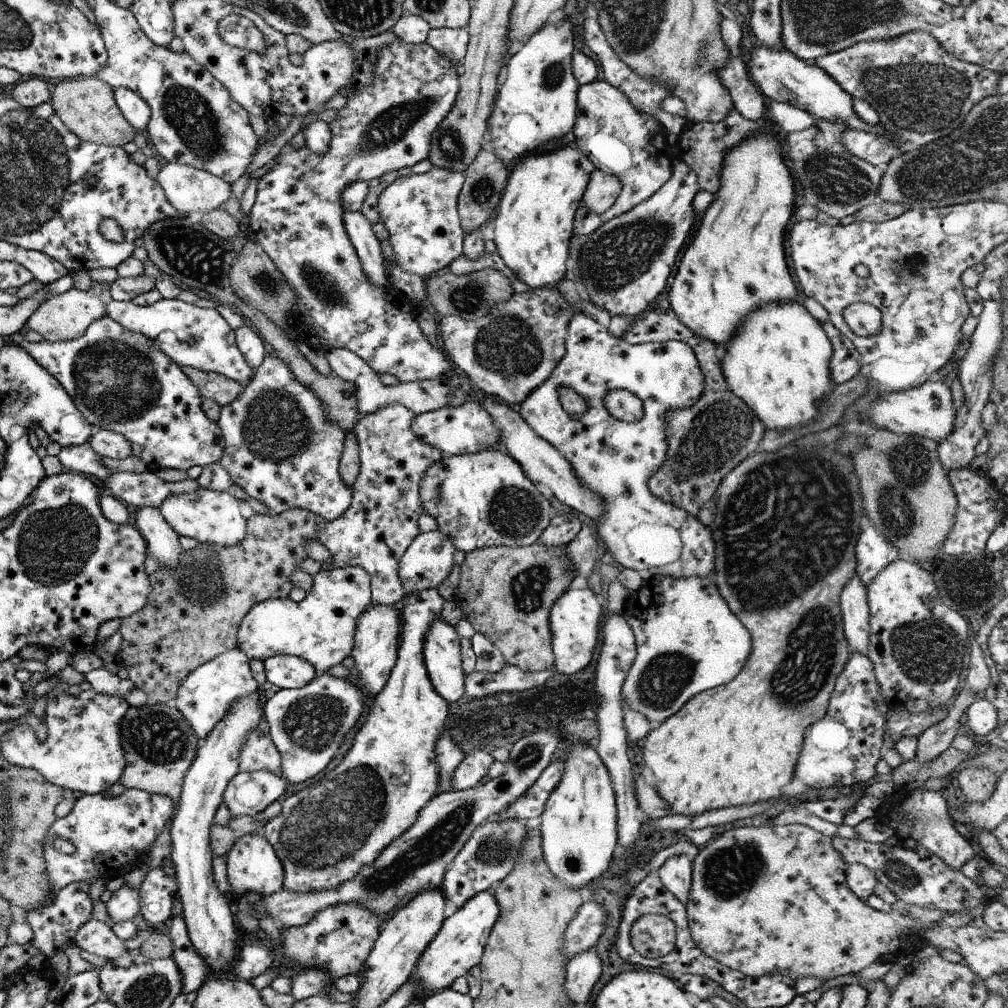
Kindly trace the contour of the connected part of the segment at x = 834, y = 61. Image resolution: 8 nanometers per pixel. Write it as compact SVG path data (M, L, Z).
M924 30L890 40L858 42L807 63L821 68L854 99L862 98L876 108L882 128L909 148L950 136L964 127L976 104L998 95L997 72L954 58Z

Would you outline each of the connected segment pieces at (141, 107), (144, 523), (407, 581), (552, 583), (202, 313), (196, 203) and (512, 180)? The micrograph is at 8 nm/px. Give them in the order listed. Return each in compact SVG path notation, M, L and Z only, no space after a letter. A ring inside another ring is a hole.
M117 88L114 98L124 118L136 129L145 130L150 122L151 110L148 104L129 88Z
M144 506L133 509L132 513L134 525L140 531L143 540L146 540L148 553L160 561L161 568L177 567L183 549L178 534L170 528L159 508Z
M439 528L429 532L420 533L410 543L408 550L400 559L398 574L402 580L402 586L406 588L406 593L422 592L422 590L432 590L448 578L454 566L454 553L456 552L453 540L446 536Z
M540 540L525 547L486 547L465 554L461 565L456 601L462 616L503 654L506 664L524 671L553 670L555 656L550 630L550 610L574 579L574 564L566 556L566 546L544 546Z
M162 297L144 307L132 301L112 300L106 310L107 315L120 326L154 340L154 344L158 344L158 348L181 368L190 366L204 372L220 373L243 385L255 373L236 346L235 330L216 308L200 308L176 298Z
M167 163L160 169L157 181L165 192L168 202L178 210L179 214L189 215L193 210L203 213L219 209L232 195L230 183L222 178L192 166L179 163Z
M573 143L524 156L508 176L492 222L493 241L504 264L530 288L555 286L565 278L575 214L594 169L592 161Z

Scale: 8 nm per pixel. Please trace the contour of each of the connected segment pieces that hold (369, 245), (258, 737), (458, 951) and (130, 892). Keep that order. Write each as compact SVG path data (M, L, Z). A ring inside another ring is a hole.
M346 210L343 212L343 221L366 276L370 276L372 284L376 284L378 288L384 288L388 282L388 276L386 276L386 266L381 254L381 242L374 235L368 218L361 210L354 212Z
M256 729L248 734L246 744L240 750L239 772L268 771L276 776L282 774L282 756L269 734Z
M487 889L475 894L462 908L457 908L452 916L444 919L438 934L421 954L422 960L417 961L413 969L418 984L424 986L421 997L450 987L454 980L465 977L473 966L479 966L490 932L498 922L498 916L498 900L494 898L492 889Z
M123 884L107 902L107 911L110 918L107 924L111 927L113 924L133 920L141 912L139 890Z

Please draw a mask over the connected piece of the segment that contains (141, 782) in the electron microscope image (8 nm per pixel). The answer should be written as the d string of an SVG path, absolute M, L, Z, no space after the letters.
M150 702L140 707L131 706L122 718L120 732L126 768L119 782L122 782L126 789L136 788L168 796L174 804L178 804L184 777L202 742L188 724L188 720L182 716L182 712L168 703Z

